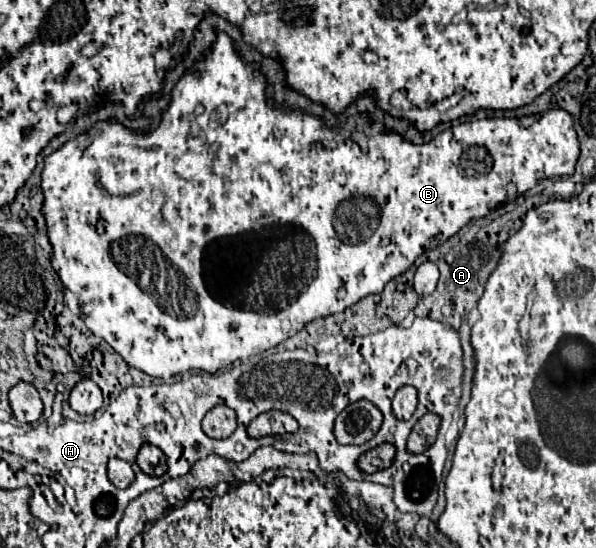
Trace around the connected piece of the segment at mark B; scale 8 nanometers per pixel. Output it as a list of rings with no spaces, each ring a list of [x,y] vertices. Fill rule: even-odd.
[[[225,33],[217,35],[215,45],[211,47],[211,55],[195,67],[199,69],[199,73],[185,73],[175,85],[173,103],[163,113],[161,125],[151,135],[135,135],[129,129],[107,121],[101,131],[93,131],[93,135],[81,135],[51,153],[45,159],[43,169],[43,213],[47,219],[47,235],[53,245],[53,269],[59,273],[63,285],[79,295],[83,307],[81,317],[85,325],[97,337],[105,339],[131,367],[137,367],[151,377],[181,375],[189,369],[215,373],[237,359],[257,355],[275,347],[275,331],[281,329],[283,319],[291,321],[293,331],[301,331],[313,319],[341,313],[347,307],[355,305],[359,299],[381,293],[391,279],[415,265],[417,257],[425,249],[433,249],[439,243],[445,243],[471,219],[481,219],[489,215],[491,209],[513,201],[519,193],[535,187],[541,179],[573,175],[579,157],[579,139],[573,127],[573,119],[563,109],[549,109],[529,127],[523,127],[517,119],[495,117],[483,121],[469,121],[443,131],[425,145],[411,145],[403,141],[401,135],[387,135],[383,133],[383,127],[379,123],[371,123],[371,135],[363,145],[351,139],[339,143],[339,133],[327,129],[321,119],[297,111],[283,111],[271,107],[265,99],[265,79],[259,75],[255,65],[247,65],[241,61],[239,55],[235,55],[233,41]],[[221,105],[227,105],[229,109],[229,117],[225,115],[225,119],[219,119],[217,107]],[[193,123],[199,125],[203,137],[191,135]],[[321,139],[329,139],[329,145],[319,143],[317,149],[309,149],[313,141]],[[171,263],[179,267],[181,275],[171,273]]]

